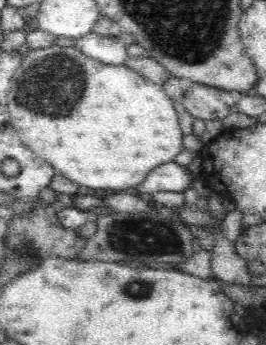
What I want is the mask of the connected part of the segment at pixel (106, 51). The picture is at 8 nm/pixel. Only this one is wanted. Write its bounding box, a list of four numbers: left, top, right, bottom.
[75,33,127,65]

